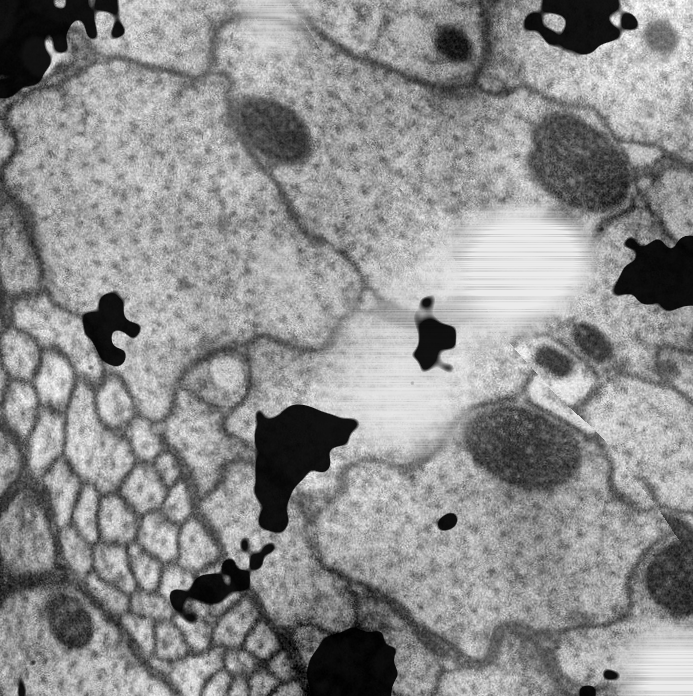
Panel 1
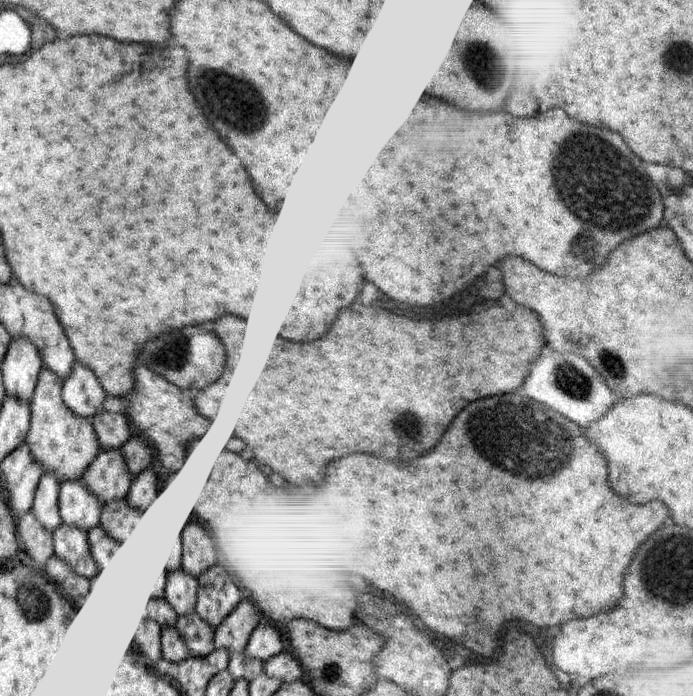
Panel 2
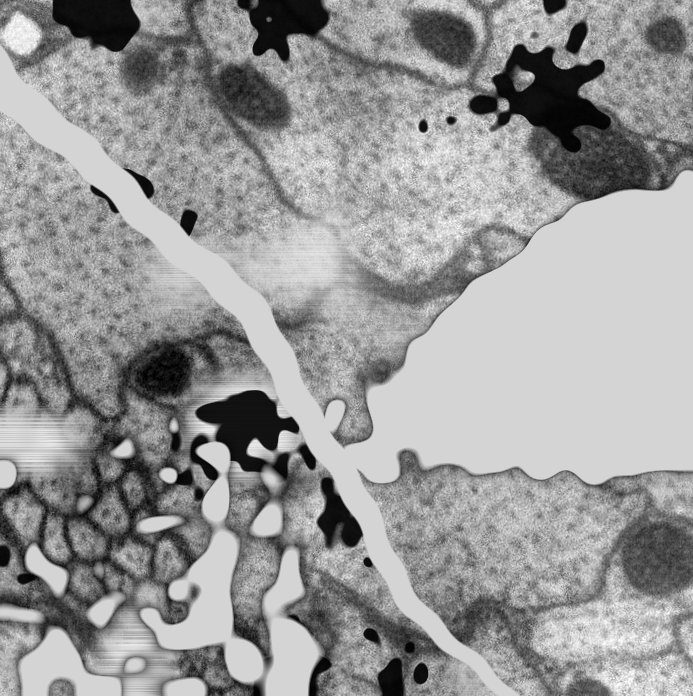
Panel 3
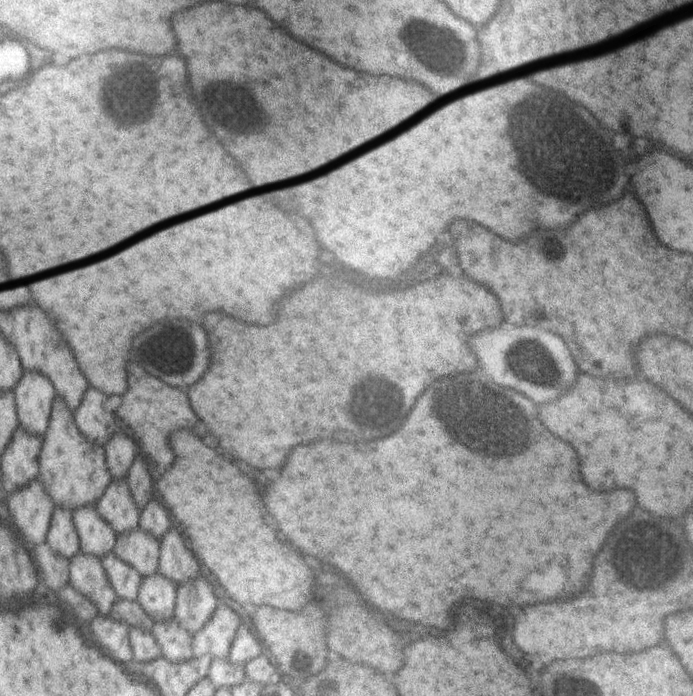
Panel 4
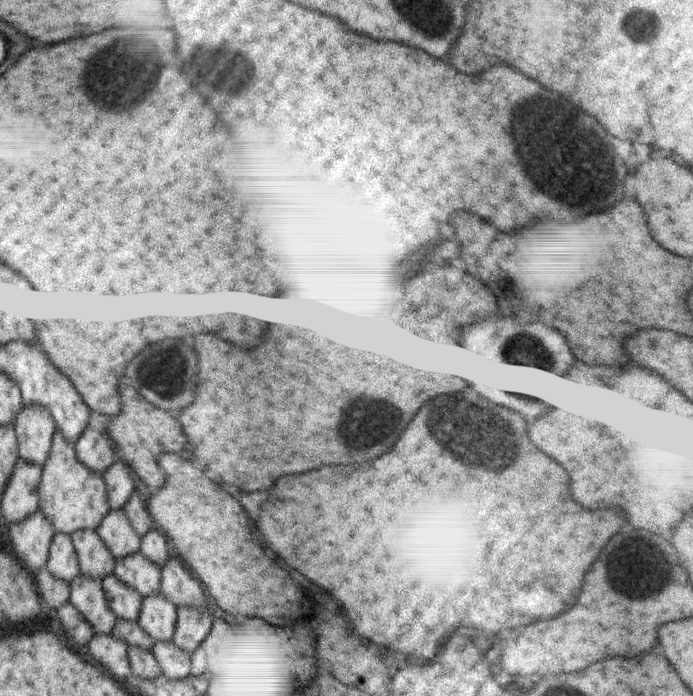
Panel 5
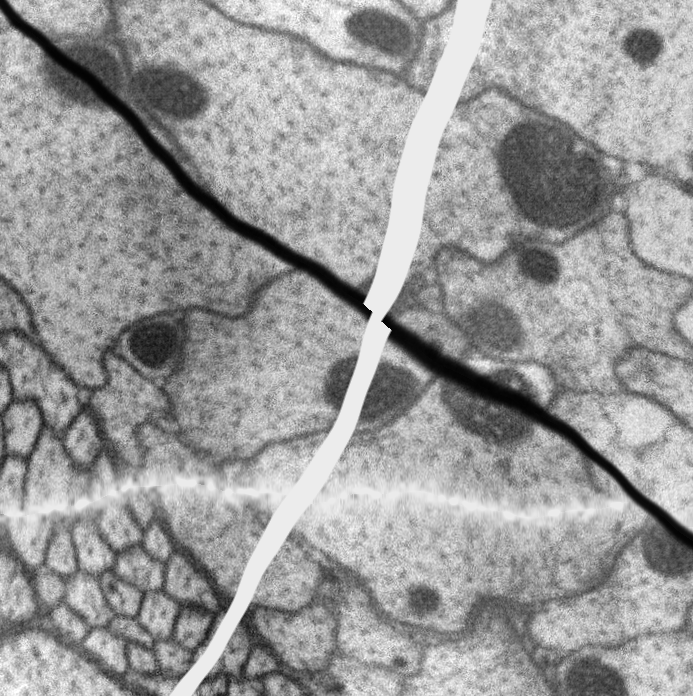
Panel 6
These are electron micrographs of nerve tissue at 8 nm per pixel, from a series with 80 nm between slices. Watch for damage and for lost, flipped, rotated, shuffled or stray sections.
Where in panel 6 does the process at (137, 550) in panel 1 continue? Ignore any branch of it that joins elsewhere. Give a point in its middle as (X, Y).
(124, 598)

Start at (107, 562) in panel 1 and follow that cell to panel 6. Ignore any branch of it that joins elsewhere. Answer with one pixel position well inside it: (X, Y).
(83, 593)

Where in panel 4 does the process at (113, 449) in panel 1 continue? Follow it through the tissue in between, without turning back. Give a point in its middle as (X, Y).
(75, 472)

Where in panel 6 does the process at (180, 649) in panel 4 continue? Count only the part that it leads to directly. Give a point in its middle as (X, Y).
(174, 661)

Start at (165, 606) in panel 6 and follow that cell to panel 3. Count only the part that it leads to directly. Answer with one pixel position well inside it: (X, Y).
(152, 601)

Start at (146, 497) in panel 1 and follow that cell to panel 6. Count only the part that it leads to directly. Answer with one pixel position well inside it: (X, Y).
(117, 524)

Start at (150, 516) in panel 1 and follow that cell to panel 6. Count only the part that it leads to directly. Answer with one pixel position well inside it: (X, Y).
(145, 573)

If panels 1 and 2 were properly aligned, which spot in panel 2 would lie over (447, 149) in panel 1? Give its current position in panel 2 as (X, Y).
(483, 177)

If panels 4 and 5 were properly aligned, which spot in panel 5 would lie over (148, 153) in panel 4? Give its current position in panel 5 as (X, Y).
(145, 128)

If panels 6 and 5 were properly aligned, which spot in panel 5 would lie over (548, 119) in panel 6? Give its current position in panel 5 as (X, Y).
(549, 92)

